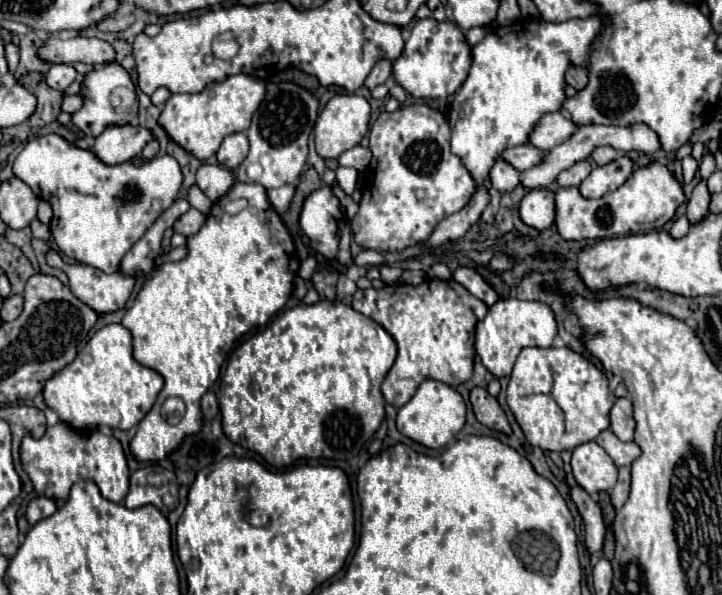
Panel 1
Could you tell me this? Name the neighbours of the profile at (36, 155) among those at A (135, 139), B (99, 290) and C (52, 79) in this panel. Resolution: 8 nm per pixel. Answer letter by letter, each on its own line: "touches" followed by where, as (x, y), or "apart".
A: touches (103, 162)
B: touches (95, 267)
C: apart

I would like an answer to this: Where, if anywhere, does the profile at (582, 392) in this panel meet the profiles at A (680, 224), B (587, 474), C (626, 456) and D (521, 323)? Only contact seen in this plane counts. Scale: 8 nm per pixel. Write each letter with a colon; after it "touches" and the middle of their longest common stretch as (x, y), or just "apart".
A: apart
B: touches (583, 443)
C: touches (601, 432)
D: touches (523, 349)

